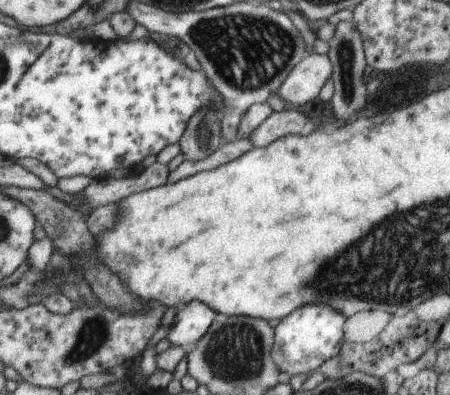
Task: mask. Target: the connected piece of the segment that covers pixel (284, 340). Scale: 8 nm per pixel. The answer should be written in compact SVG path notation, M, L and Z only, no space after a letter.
M323 304L295 308L295 312L279 320L273 329L271 360L277 370L289 376L317 371L329 358L333 358L339 352L341 340L343 340L341 324L345 322L345 319L343 314Z

